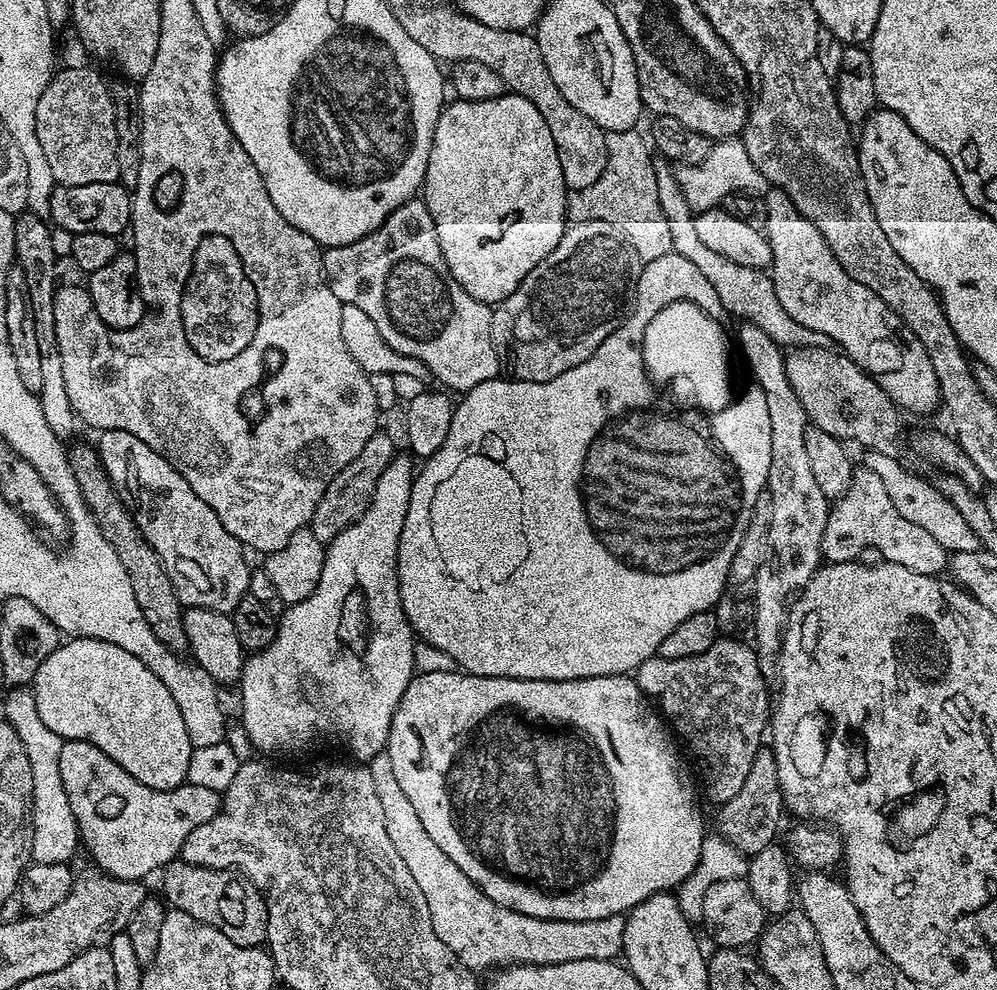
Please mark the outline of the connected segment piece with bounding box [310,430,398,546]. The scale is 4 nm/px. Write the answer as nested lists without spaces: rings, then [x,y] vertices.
[[[377,430],[370,438],[370,442],[366,442],[362,454],[358,454],[354,462],[347,464],[332,479],[330,486],[326,486],[326,494],[318,498],[318,506],[314,506],[310,527],[318,542],[327,546],[334,538],[338,538],[338,534],[342,534],[342,530],[346,530],[362,516],[374,498],[374,486],[378,486],[378,478],[382,478],[382,470],[390,466],[390,462],[396,455],[398,455],[398,448],[395,442],[384,433],[384,430]]]

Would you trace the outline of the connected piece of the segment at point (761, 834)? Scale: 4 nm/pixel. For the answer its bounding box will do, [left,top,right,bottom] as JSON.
[718,746,786,854]

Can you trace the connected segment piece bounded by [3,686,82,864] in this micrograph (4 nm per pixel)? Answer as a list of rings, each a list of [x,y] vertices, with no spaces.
[[[12,686],[7,689],[8,697],[4,700],[3,719],[14,726],[14,734],[22,738],[26,754],[30,758],[30,770],[34,774],[34,802],[32,803],[32,859],[37,864],[68,864],[75,854],[76,847],[81,847],[80,831],[70,810],[70,798],[66,798],[66,786],[62,786],[62,773],[58,767],[58,757],[62,755],[64,739],[38,714],[38,702],[34,702],[31,687]]]

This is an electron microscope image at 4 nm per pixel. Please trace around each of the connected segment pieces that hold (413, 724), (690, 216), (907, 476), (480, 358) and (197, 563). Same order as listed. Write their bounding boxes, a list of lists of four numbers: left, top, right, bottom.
[[386,670,706,920],[654,158,830,350],[863,450,981,554],[322,199,502,393],[94,430,250,614]]

